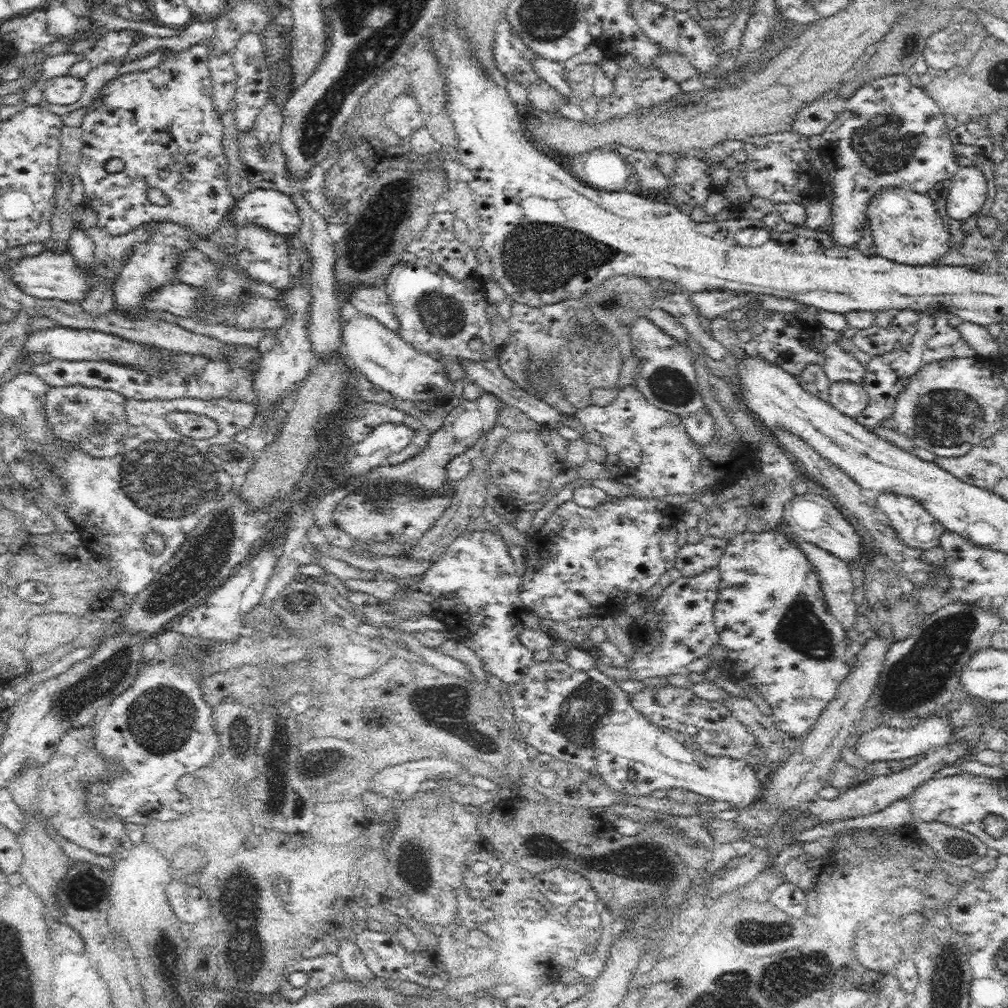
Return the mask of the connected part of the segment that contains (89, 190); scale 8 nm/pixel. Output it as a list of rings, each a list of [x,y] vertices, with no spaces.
[[[154,44],[151,47],[150,62],[142,65],[132,64],[121,71],[114,79],[110,80],[97,98],[100,102],[97,109],[89,110],[81,123],[83,142],[82,162],[78,166],[77,175],[82,179],[84,184],[84,200],[83,205],[96,211],[98,224],[97,226],[112,236],[127,234],[135,230],[141,225],[150,223],[172,222],[180,225],[182,228],[190,229],[200,237],[207,239],[214,234],[225,218],[232,212],[235,206],[235,199],[229,192],[229,181],[227,173],[229,166],[227,156],[222,146],[222,123],[220,123],[220,114],[214,108],[213,103],[213,86],[211,83],[208,68],[208,53],[206,44],[192,44],[184,50],[171,50],[170,48],[158,49]]]

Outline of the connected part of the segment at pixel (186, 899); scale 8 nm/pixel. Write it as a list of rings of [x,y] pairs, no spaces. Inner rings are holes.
[[[170,883],[170,892],[166,896],[172,911],[182,922],[194,924],[206,918],[211,911],[208,895],[204,891],[182,886],[182,883]]]

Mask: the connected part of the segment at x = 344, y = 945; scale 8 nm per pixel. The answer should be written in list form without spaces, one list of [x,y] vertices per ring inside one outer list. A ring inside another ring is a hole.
[[[342,939],[335,948],[347,980],[365,983],[373,975],[354,939]]]

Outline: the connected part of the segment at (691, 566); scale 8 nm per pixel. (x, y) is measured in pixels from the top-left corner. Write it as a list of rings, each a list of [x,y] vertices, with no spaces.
[[[710,534],[696,544],[686,543],[677,552],[675,567],[681,576],[698,576],[706,569],[718,567],[728,543],[729,539],[716,538]]]

